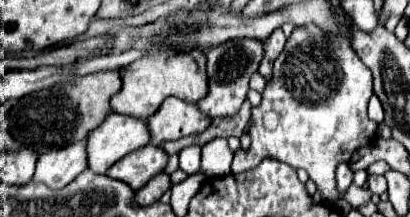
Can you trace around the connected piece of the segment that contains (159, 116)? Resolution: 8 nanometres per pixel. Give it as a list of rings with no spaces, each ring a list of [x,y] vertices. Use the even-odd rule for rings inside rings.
[[[166,98],[160,110],[148,118],[152,144],[160,146],[168,140],[198,134],[212,124],[212,118],[200,112],[194,104],[186,104],[178,98]]]

